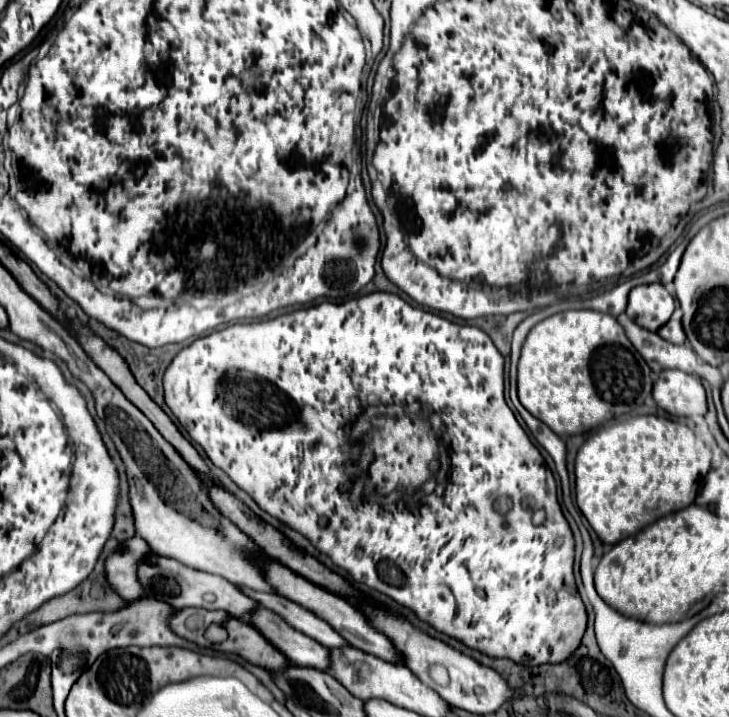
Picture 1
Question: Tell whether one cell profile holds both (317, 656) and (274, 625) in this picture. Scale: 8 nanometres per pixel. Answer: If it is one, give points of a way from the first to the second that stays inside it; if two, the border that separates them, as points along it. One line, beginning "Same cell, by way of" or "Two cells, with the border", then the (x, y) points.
Same cell, by way of (291, 645)

